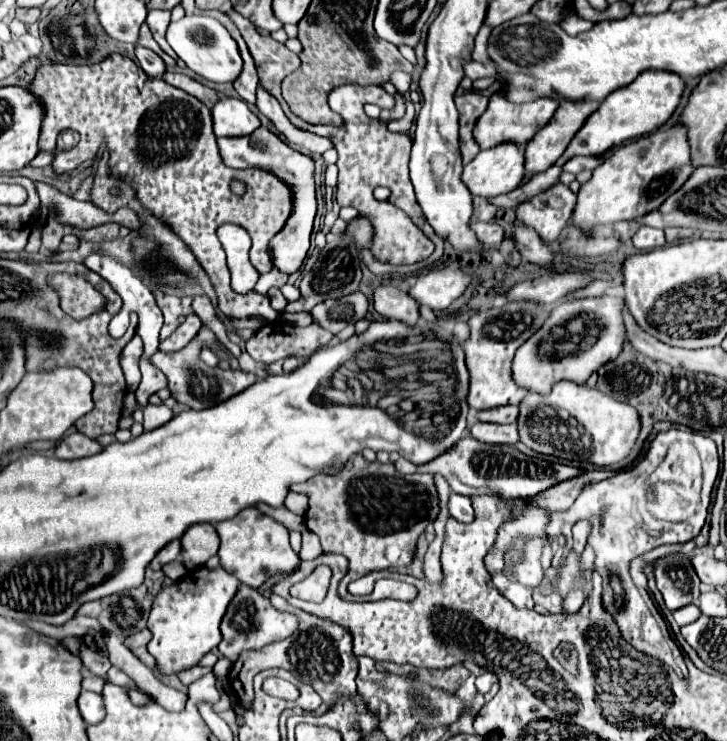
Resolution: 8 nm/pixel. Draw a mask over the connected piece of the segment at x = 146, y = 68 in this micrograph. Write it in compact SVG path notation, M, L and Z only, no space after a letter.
M137 46L135 48L135 62L137 66L151 78L161 78L165 74L165 64L163 60L149 48L143 48L143 46Z

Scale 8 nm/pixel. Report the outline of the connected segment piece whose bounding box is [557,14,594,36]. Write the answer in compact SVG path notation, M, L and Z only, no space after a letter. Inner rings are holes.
M567 14L565 16L565 20L561 20L561 22L557 22L567 34L573 34L573 36L577 36L577 32L585 32L585 30L590 30L594 25L593 22L587 22L587 20L583 20L583 18L579 18L577 14Z

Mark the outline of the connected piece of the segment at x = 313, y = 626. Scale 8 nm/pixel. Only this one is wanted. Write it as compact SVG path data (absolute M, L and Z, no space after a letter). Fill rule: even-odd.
M271 596L271 602L277 610L295 614L299 618L299 628L289 638L283 638L281 642L271 642L271 646L265 646L261 650L245 650L245 654L241 654L239 660L233 664L233 670L231 670L229 678L233 678L233 684L235 684L235 690L237 690L237 696L241 698L242 705L251 708L253 676L259 674L261 670L267 670L267 668L273 668L273 666L289 670L291 674L299 676L299 680L305 680L315 690L319 690L319 696L323 698L323 704L319 708L321 714L327 712L339 696L343 696L343 694L353 696L357 692L357 688L355 688L357 658L355 658L351 646L325 646L325 638L351 638L351 634L347 630L343 630L341 626L337 626L337 624L319 620L313 614L307 614L303 610L293 608L281 596Z

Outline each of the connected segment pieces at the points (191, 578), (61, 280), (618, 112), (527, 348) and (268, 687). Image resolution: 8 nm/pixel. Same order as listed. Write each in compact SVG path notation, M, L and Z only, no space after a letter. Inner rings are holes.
M201 566L199 570L189 570L185 578L177 580L177 584L171 584L169 588L163 588L155 596L149 616L153 640L147 648L155 656L161 674L179 674L181 670L195 666L205 652L217 648L221 642L221 618L239 586L241 582L221 566L213 570Z
M54 273L47 278L49 286L59 294L61 308L71 318L87 318L97 310L105 310L105 296L99 294L84 277L66 273Z
M647 70L645 74L639 74L635 82L621 90L615 90L613 94L609 94L609 98L605 98L605 102L601 102L599 110L595 110L595 114L587 118L583 128L575 134L575 138L555 164L563 166L573 156L601 156L627 140L655 132L671 118L671 114L679 106L683 90L685 80L669 70Z
M611 296L573 298L561 302L551 312L545 326L517 350L513 360L515 382L537 394L549 394L551 386L559 380L585 384L593 372L613 362L621 354L625 342L623 310L623 298Z
M267 678L263 682L263 690L269 696L277 696L277 698L285 698L285 700L297 700L299 698L299 690L295 684L283 680L283 678Z

